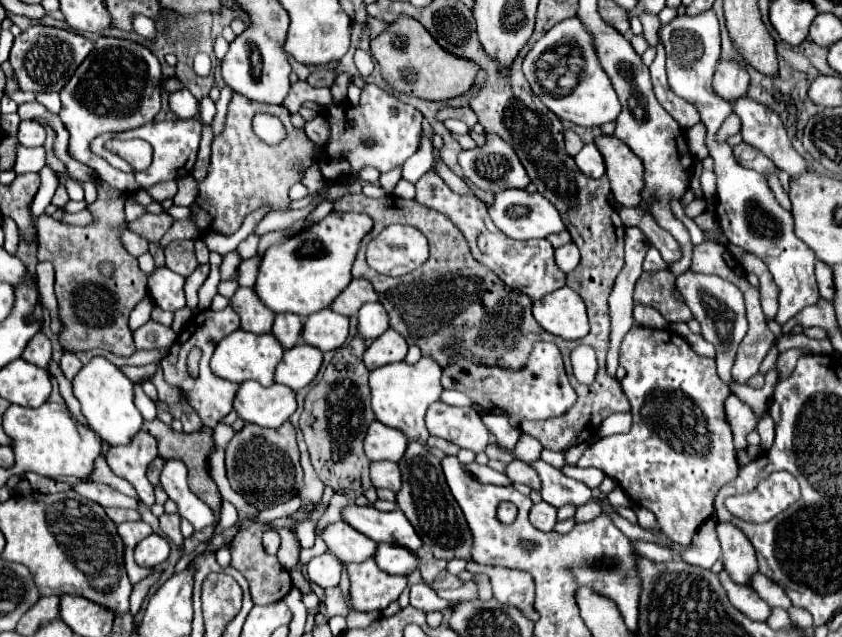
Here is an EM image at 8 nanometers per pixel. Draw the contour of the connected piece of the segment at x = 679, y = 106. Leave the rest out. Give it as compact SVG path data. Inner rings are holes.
M659 43L657 45L657 57L653 61L653 65L649 67L651 69L651 79L653 79L653 89L655 89L655 95L659 99L659 103L665 107L665 111L669 111L673 115L673 119L679 123L679 127L683 127L683 131L691 129L695 123L699 123L699 113L697 109L687 103L685 99L677 97L669 83L667 83L667 73L665 73L665 51L663 51L663 45Z

